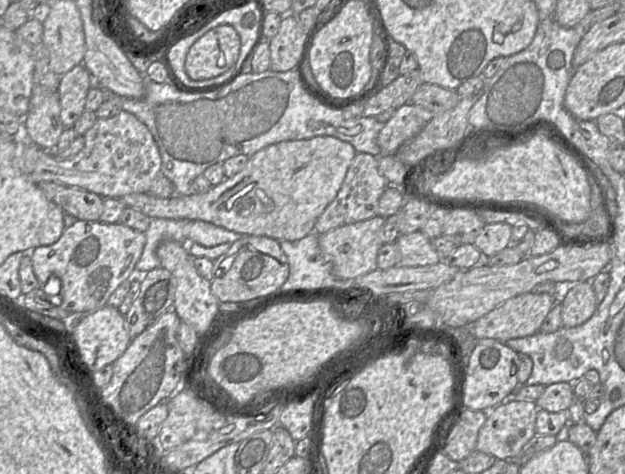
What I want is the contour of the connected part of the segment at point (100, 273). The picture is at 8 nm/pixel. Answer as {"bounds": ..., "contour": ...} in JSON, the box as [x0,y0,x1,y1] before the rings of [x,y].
{"bounds":[30,220,145,313],"contour":[[[78,220],[65,228],[55,243],[36,247],[30,252],[33,271],[43,290],[52,275],[59,277],[62,309],[70,313],[89,313],[106,305],[116,288],[132,274],[145,243],[145,233],[120,222]]]}

